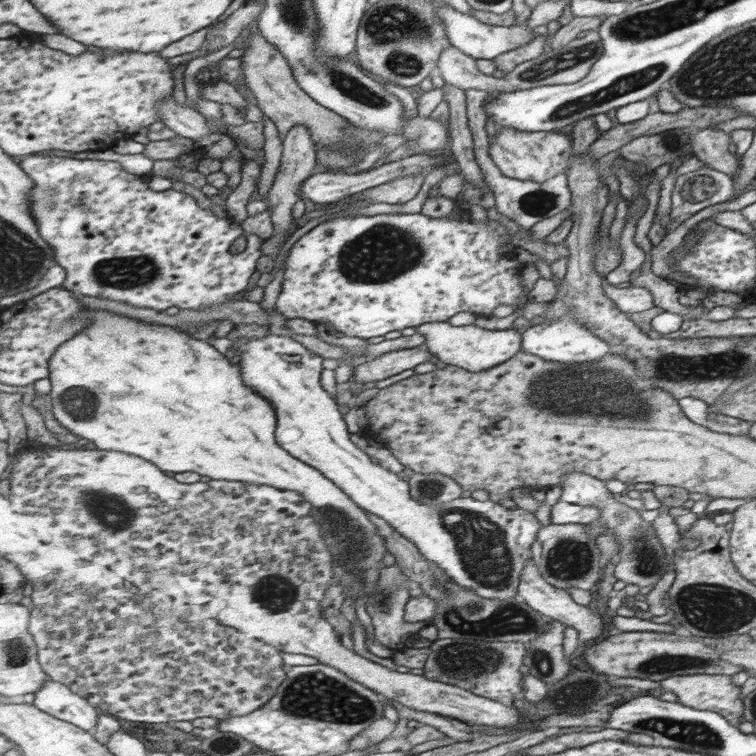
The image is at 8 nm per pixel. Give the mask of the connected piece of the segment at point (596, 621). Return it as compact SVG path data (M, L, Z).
M534 559L528 561L527 568L522 573L522 580L520 581L520 600L530 606L530 608L536 610L536 612L543 614L549 620L554 619L563 622L565 626L575 628L582 644L587 644L587 642L596 640L598 636L602 636L604 620L602 620L594 610L586 608L586 605L577 604L572 597L570 597L566 589L556 588L556 586L548 584L548 582L540 576L538 568L539 566Z

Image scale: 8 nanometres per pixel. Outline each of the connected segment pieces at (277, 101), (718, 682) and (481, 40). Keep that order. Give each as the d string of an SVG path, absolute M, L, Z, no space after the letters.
M254 32L245 42L245 54L242 56L246 84L258 100L258 106L276 123L282 140L298 124L304 124L313 130L315 144L336 146L340 142L350 142L353 126L349 120L335 110L326 108L306 93L297 81L293 66L288 57L264 33Z
M723 674L670 676L660 683L665 691L672 691L677 696L677 702L686 707L721 714L735 726L743 718L741 687L732 682L731 676Z
M448 5L434 11L438 11L439 17L443 18L443 26L446 26L450 43L476 60L479 58L493 60L500 54L528 44L535 37L532 31L533 28L529 28L525 24L511 25L509 27L489 25L478 21L473 16L456 11L456 9Z

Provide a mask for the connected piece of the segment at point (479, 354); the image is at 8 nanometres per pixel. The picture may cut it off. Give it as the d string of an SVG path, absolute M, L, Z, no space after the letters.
M428 322L416 327L416 331L424 336L428 351L435 359L477 373L490 370L494 366L498 367L498 364L504 364L514 358L522 350L520 333L524 329L485 330L472 324L456 327L448 322Z

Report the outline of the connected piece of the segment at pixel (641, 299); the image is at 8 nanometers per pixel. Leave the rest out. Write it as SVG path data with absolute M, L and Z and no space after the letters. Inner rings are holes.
M606 279L602 280L601 289L604 296L612 302L620 312L626 314L641 313L650 310L654 305L654 298L646 288L630 286L629 288L616 288Z

